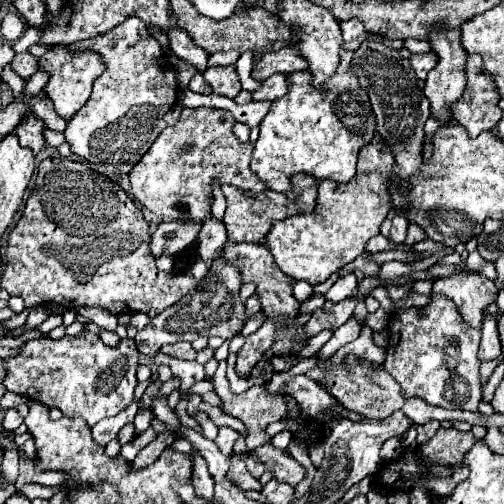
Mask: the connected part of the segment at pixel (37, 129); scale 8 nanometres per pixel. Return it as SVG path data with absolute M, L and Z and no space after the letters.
M34 114L28 116L22 124L18 124L16 128L16 134L18 134L18 140L24 148L30 148L34 154L38 154L44 146L44 138L42 138L42 132L44 132L44 122L40 118L36 118Z

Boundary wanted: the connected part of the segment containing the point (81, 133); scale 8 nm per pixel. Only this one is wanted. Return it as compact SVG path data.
M128 18L112 32L70 46L74 54L84 48L98 50L106 72L94 82L90 100L68 120L64 136L70 150L86 160L92 170L108 178L126 176L166 128L164 114L178 100L175 71L165 63L160 44L146 32L140 18Z

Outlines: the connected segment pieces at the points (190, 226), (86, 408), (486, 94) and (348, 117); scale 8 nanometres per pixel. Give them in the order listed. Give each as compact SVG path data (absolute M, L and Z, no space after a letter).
M172 220L172 222L162 222L154 234L152 234L152 254L158 258L160 254L178 254L184 248L188 248L200 232L200 222L198 220Z
M44 336L26 342L20 350L20 356L6 360L8 376L4 378L4 388L8 392L26 396L28 400L40 404L54 402L54 408L58 408L64 416L80 416L88 422L88 426L116 416L130 402L134 402L140 352L130 338L122 340L116 348L108 348L98 336L64 336L62 340Z
M470 54L466 58L466 90L450 108L452 120L466 128L468 136L476 138L482 130L494 130L502 118L498 108L500 94L492 82L492 76L480 72L482 58Z
M304 70L288 74L288 82L288 92L272 102L270 112L260 122L260 138L254 144L250 162L252 172L256 172L256 176L260 176L260 180L264 180L264 184L274 192L288 192L288 188L292 188L290 178L298 172L316 176L316 180L330 178L336 182L348 182L356 174L358 150L372 140L376 128L368 94L358 84L356 74L336 72L334 78L316 88L312 86L312 76L308 74L308 70Z

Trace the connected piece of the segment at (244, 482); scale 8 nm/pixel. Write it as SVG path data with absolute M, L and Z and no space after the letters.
M230 456L232 460L232 466L230 466L230 472L228 472L228 478L238 484L242 490L262 490L262 482L256 480L248 470L246 470L246 464L240 456Z

